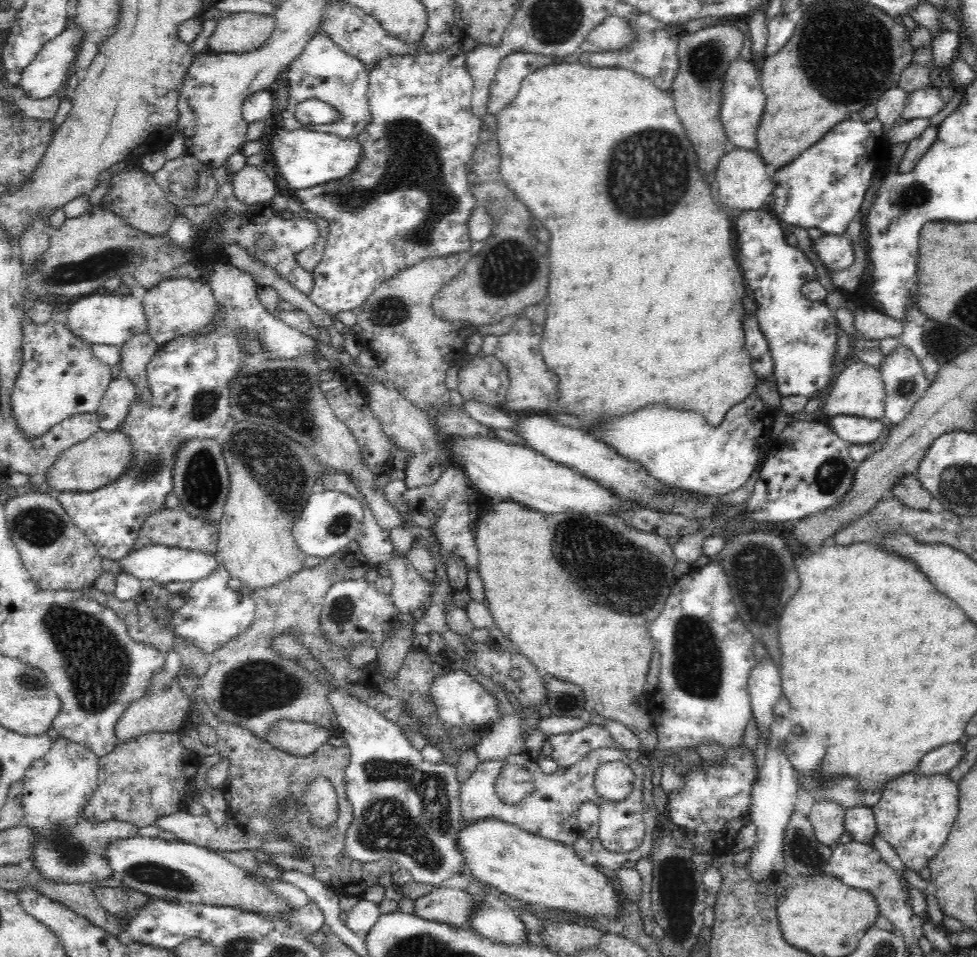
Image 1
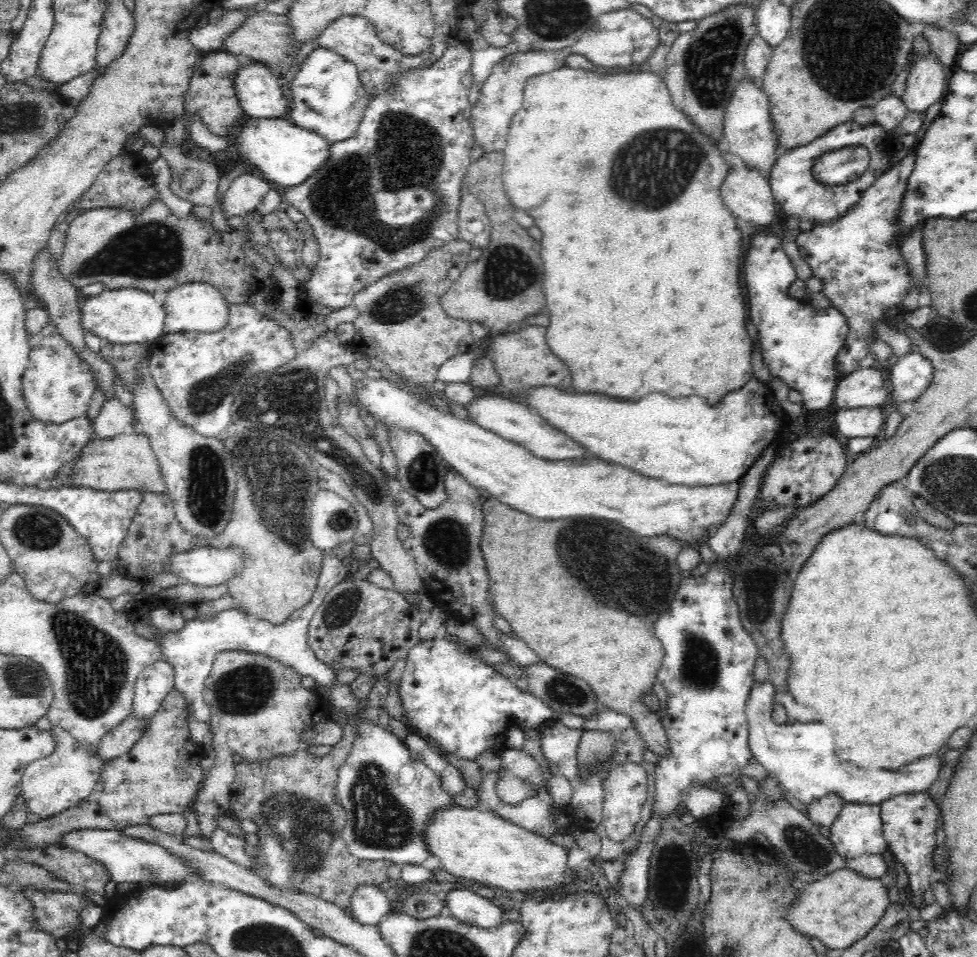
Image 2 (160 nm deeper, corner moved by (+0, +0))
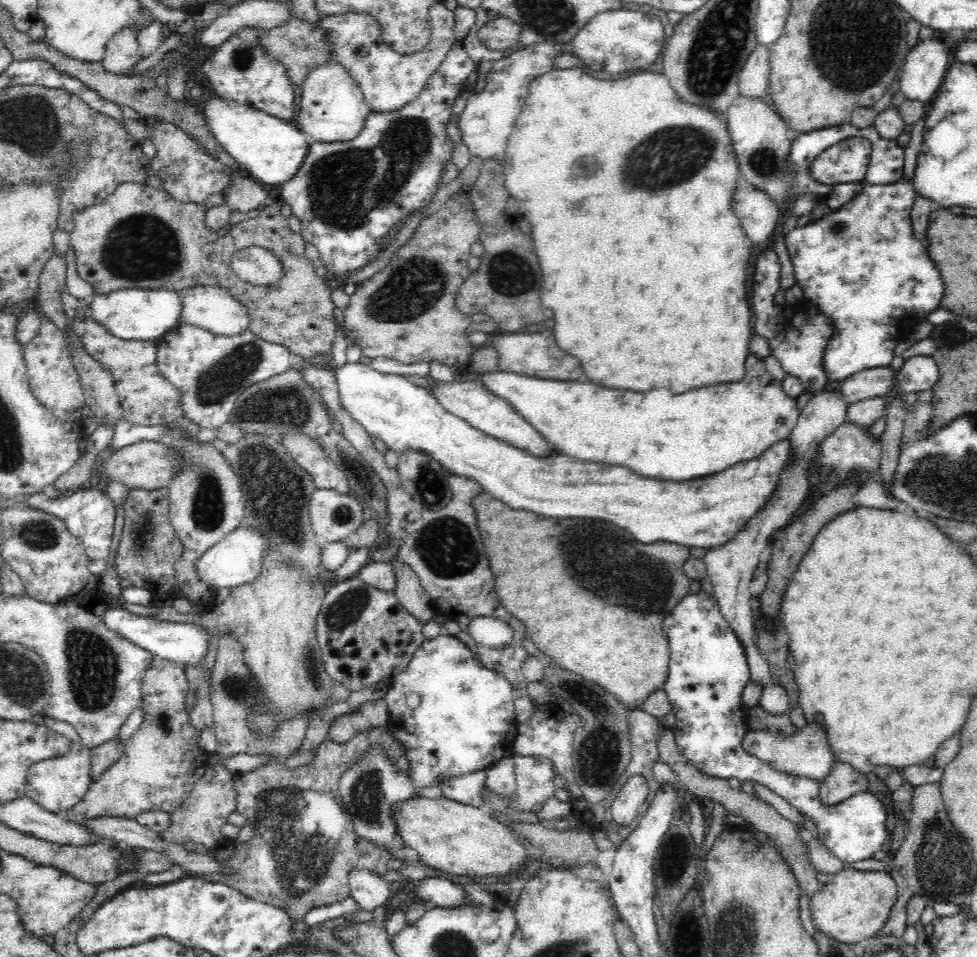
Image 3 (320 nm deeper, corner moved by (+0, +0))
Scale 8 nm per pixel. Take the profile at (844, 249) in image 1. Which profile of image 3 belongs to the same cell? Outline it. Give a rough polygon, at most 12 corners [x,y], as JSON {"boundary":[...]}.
{"boundary":[[871,142],[811,164],[850,203],[784,236],[794,285],[834,330],[826,382],[890,367],[940,306],[904,178]]}

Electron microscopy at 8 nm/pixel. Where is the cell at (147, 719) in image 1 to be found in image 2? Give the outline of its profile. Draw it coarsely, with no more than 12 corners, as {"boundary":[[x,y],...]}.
{"boundary":[[126,717],[98,744],[106,761],[126,754],[148,720]]}

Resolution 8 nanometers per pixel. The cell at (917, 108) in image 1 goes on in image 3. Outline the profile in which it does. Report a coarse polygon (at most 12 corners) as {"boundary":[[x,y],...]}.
{"boundary":[[940,35],[918,38],[898,76],[908,100],[935,98],[948,70]]}

